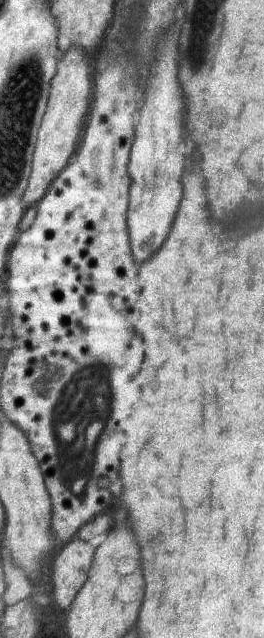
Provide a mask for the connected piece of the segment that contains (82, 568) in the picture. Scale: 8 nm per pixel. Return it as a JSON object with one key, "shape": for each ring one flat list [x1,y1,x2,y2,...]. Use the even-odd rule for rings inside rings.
{"shape":[[76,537,62,547,51,565,51,595,60,609,68,611,87,580,95,547]]}

